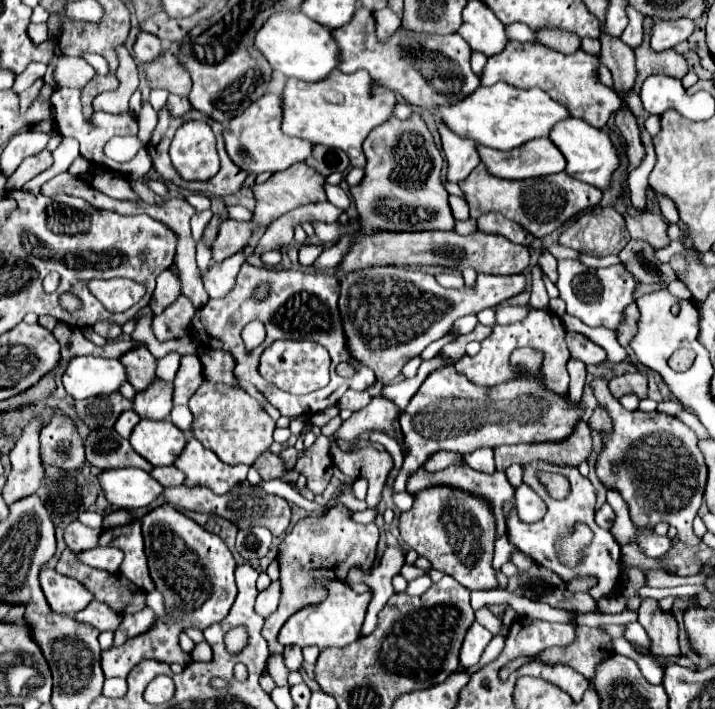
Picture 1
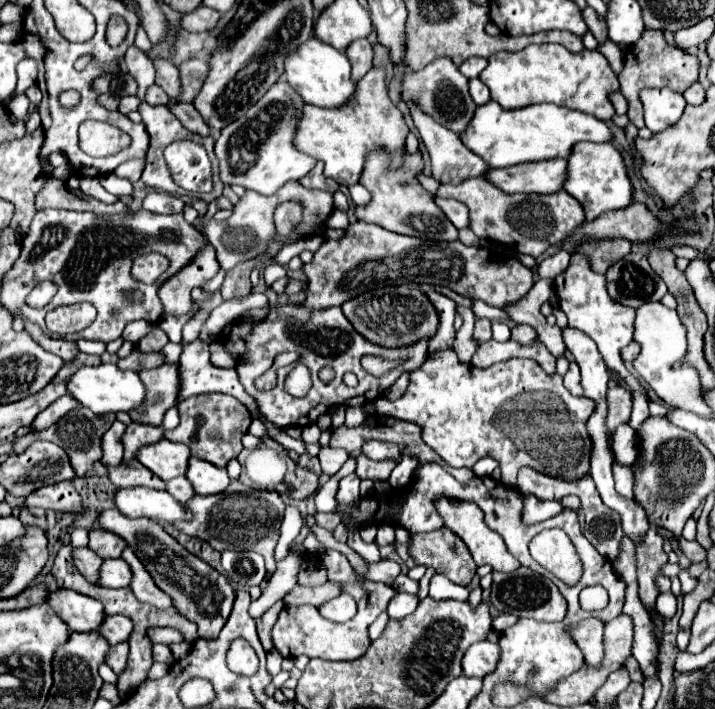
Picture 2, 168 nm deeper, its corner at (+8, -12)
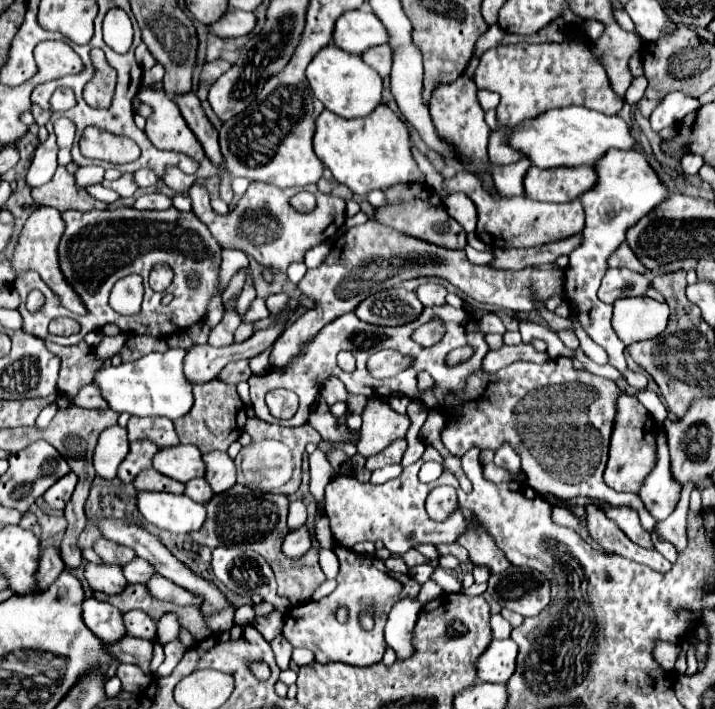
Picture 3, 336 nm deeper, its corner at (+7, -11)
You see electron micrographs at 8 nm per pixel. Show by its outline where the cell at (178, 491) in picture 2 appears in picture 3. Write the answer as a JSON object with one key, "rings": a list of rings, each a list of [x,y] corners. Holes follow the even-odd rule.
{"rings":[[[191,479],[189,483],[185,483],[185,495],[189,495],[193,501],[197,503],[209,503],[209,499],[215,495],[213,489],[209,487],[209,483],[205,479]]]}

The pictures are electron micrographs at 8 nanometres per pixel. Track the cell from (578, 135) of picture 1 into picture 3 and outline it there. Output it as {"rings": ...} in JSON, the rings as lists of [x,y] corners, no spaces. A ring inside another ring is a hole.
{"rings":[[[609,149],[607,155],[595,165],[597,169],[597,185],[587,191],[581,197],[587,225],[581,231],[581,245],[569,255],[569,267],[565,269],[565,295],[567,299],[579,307],[579,319],[587,335],[601,345],[607,355],[609,364],[619,370],[628,383],[638,391],[647,387],[647,378],[642,373],[629,370],[626,366],[625,343],[617,337],[617,333],[611,327],[611,305],[605,305],[597,297],[597,289],[601,283],[601,277],[605,275],[607,267],[591,267],[589,263],[605,263],[621,243],[625,243],[627,229],[637,223],[641,217],[645,217],[653,207],[663,203],[669,197],[667,185],[659,179],[655,169],[649,165],[647,157],[639,151],[621,151],[621,149]]]}

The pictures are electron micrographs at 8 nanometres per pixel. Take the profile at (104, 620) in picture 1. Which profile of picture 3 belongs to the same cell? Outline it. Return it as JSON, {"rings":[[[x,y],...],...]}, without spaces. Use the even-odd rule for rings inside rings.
{"rings":[[[129,611],[125,613],[125,627],[131,637],[153,639],[157,635],[157,623],[145,611]]]}

